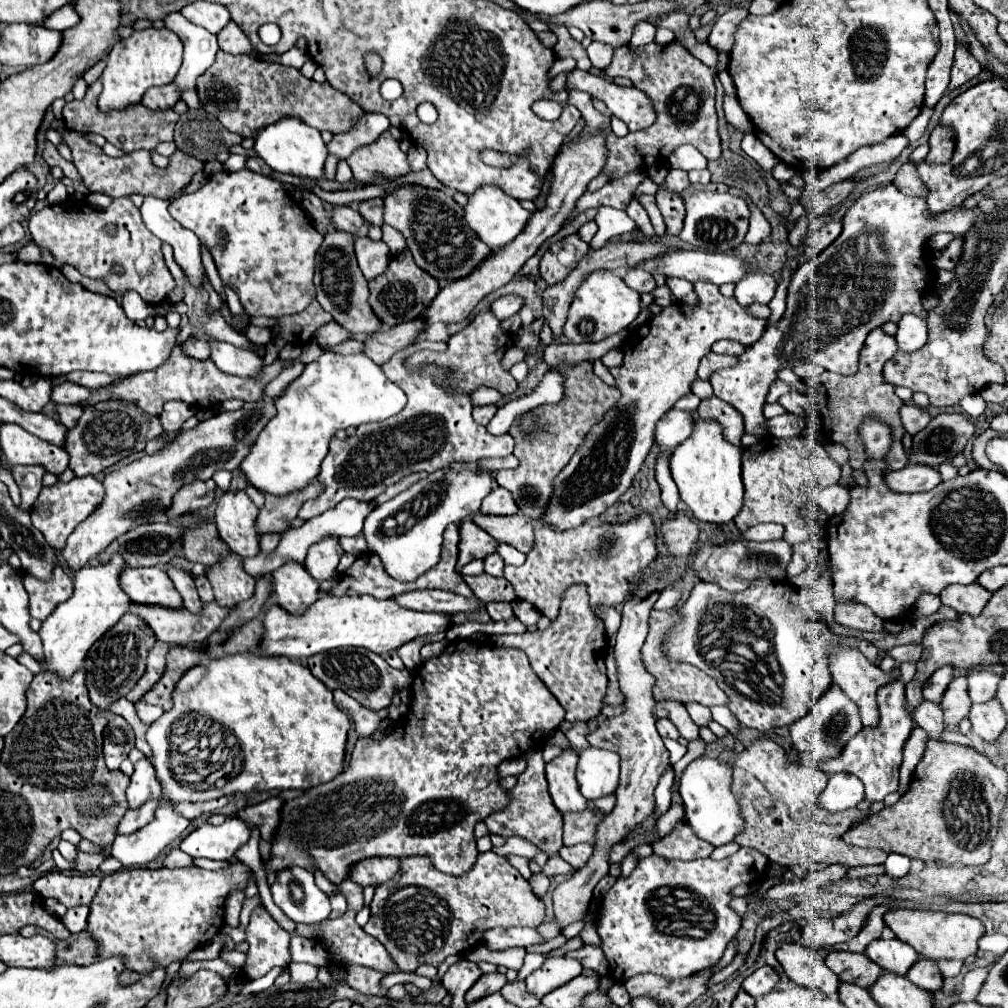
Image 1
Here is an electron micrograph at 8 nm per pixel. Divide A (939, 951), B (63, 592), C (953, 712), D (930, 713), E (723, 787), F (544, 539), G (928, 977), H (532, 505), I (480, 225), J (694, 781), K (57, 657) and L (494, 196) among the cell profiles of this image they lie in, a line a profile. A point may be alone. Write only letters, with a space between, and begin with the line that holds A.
A
B
C
D
E J
F
G
H
I L
K

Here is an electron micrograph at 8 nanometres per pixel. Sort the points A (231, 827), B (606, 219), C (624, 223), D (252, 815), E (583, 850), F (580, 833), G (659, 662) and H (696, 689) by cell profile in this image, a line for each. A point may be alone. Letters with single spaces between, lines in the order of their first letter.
A
B C
D
E
F
G H

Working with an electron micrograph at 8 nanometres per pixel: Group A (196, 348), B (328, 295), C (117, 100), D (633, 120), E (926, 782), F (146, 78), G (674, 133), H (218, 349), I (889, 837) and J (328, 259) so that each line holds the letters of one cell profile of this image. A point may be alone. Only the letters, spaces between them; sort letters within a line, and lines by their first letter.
A
B J
C F
D
E I
G
H

